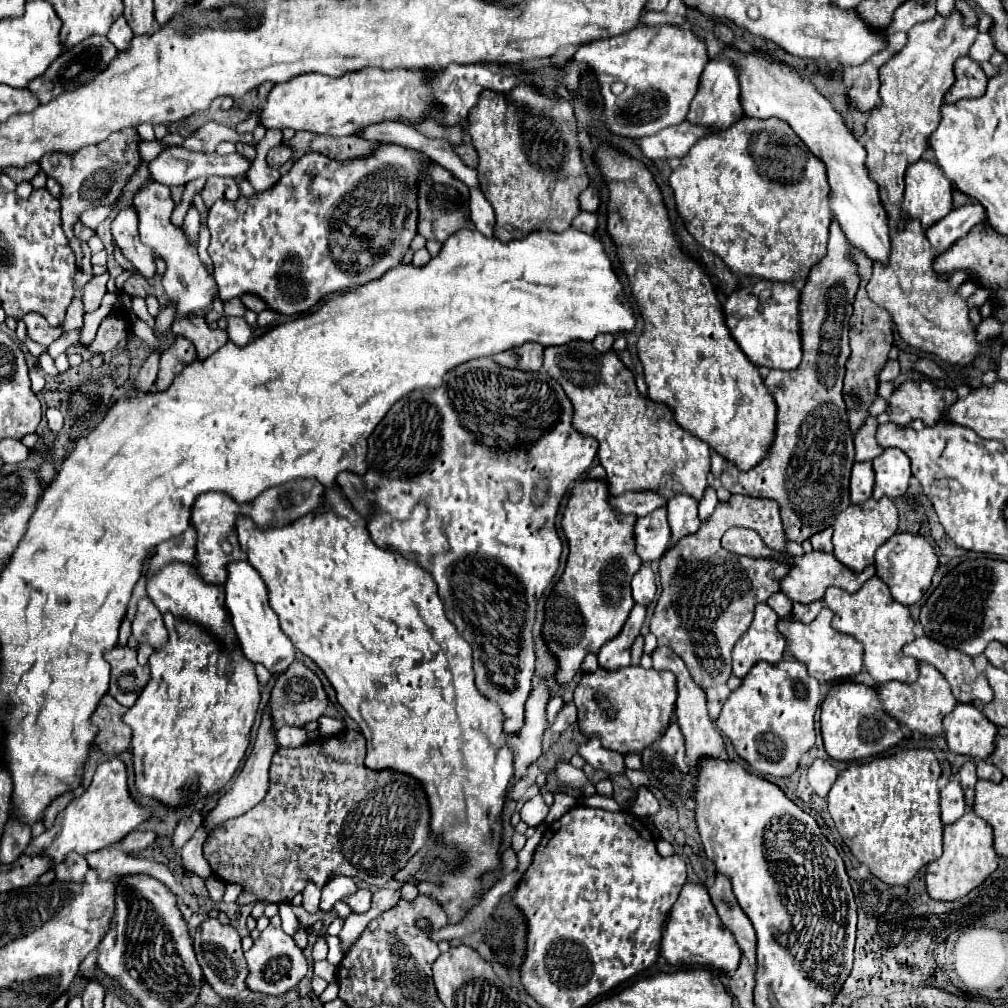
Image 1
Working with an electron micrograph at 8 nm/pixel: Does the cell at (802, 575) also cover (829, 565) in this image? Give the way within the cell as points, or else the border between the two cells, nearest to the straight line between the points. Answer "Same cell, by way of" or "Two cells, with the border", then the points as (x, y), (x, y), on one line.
Same cell, by way of (815, 573)

